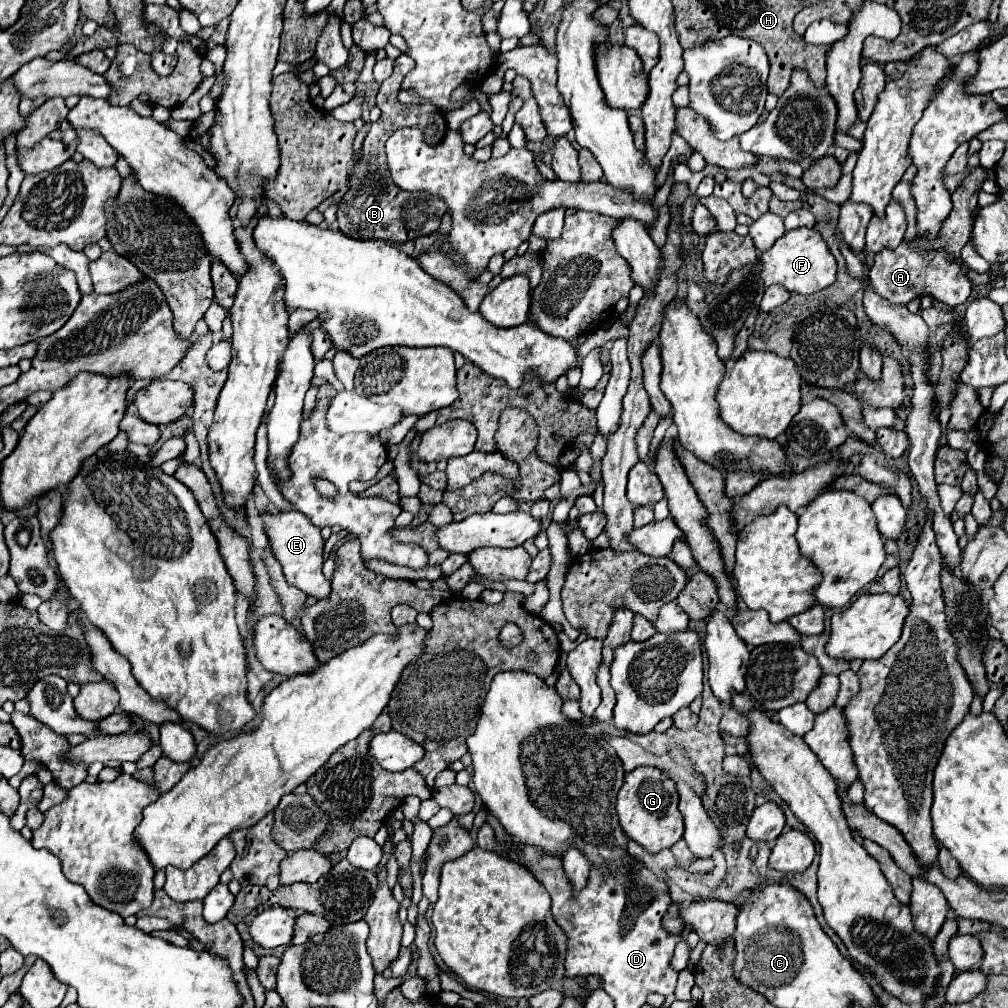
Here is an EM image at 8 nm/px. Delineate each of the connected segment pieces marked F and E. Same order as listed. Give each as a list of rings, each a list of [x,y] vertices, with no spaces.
[[[807,227],[787,231],[783,237],[779,237],[775,245],[761,255],[759,265],[761,265],[759,275],[765,287],[783,285],[787,291],[803,293],[803,295],[811,295],[815,291],[829,287],[835,281],[835,271],[837,271],[835,257],[829,253],[827,243],[819,235],[819,231]]]
[[[285,511],[279,515],[265,513],[263,515],[265,533],[271,543],[271,551],[277,557],[277,561],[283,567],[283,575],[289,585],[305,591],[307,595],[313,595],[317,599],[327,599],[331,593],[331,581],[323,575],[323,537],[321,529],[313,525],[303,513],[299,511]]]

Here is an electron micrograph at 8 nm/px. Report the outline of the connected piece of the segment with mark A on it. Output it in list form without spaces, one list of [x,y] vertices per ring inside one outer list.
[[[903,241],[897,251],[881,251],[881,255],[875,255],[875,263],[869,271],[869,281],[881,297],[897,305],[907,305],[921,293],[929,293],[947,305],[957,307],[965,303],[971,293],[969,279],[963,275],[957,263],[949,261],[947,253],[935,249],[911,249],[907,241]]]

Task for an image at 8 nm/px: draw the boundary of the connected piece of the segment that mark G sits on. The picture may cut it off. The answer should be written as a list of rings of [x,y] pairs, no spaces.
[[[637,767],[625,773],[625,783],[617,795],[617,815],[625,835],[645,847],[649,853],[673,847],[683,837],[683,819],[679,811],[679,793],[673,779],[657,767]]]

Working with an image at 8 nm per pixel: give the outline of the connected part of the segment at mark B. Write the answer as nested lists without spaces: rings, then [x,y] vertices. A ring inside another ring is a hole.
[[[401,55],[395,59],[395,69],[385,83],[381,83],[377,93],[377,107],[381,109],[379,121],[375,121],[363,141],[361,157],[353,165],[349,189],[343,195],[339,207],[337,207],[337,221],[339,231],[343,231],[349,237],[357,239],[383,239],[389,243],[405,243],[415,237],[429,235],[439,229],[441,217],[445,215],[447,207],[441,203],[441,199],[433,199],[429,195],[413,195],[403,189],[399,189],[387,169],[385,163],[385,141],[403,127],[419,127],[425,137],[433,137],[433,145],[441,143],[447,133],[447,123],[443,117],[443,111],[433,105],[403,105],[399,103],[397,95],[401,89],[403,77],[413,69],[413,59],[409,55]],[[429,201],[429,203],[427,203]]]

